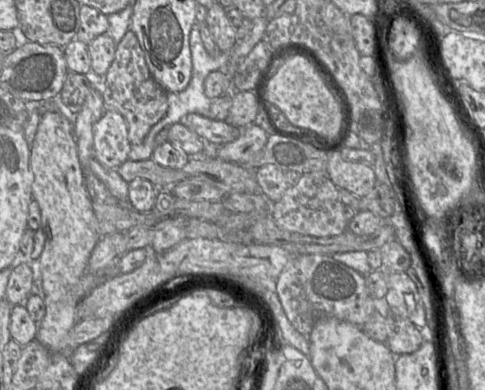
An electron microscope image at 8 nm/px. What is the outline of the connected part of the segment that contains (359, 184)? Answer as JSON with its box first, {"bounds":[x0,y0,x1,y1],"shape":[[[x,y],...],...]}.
{"bounds":[327,148,376,198],"shape":[[[337,148],[327,151],[327,175],[339,189],[346,189],[359,198],[366,196],[376,184],[376,174],[371,164],[345,161]]]}

